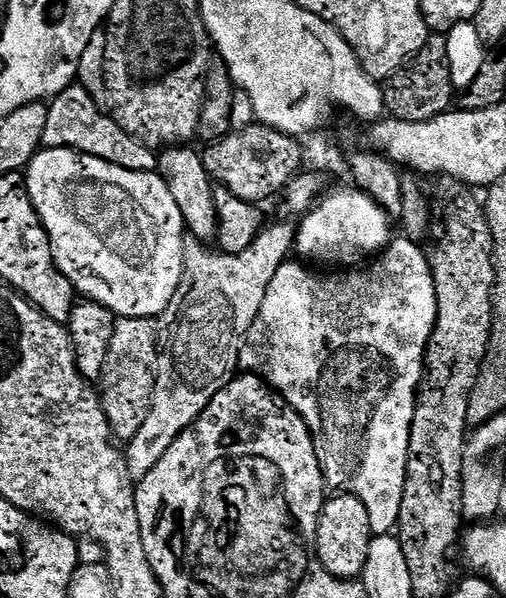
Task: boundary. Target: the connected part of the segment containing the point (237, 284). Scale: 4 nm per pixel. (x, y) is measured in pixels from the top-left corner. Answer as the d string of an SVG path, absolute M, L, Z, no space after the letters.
M280 220L277 224L266 226L248 249L239 254L227 254L212 249L202 240L186 236L184 241L184 273L179 289L171 299L160 318L158 342L163 344L157 360L155 393L152 394L151 409L143 421L142 428L135 437L128 440L125 447L129 475L135 481L141 480L159 463L175 437L183 432L201 415L203 409L222 391L240 370L241 355L246 335L259 315L264 294L271 285L275 273L288 260L296 246L298 226L292 220Z

